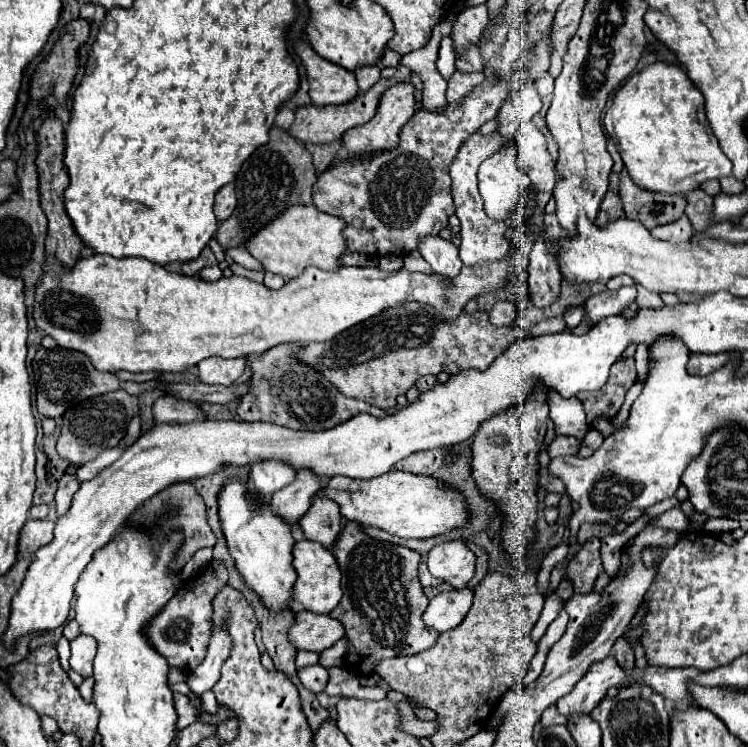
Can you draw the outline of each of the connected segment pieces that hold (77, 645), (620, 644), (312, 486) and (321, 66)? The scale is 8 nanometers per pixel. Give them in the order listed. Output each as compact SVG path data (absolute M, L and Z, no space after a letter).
M78 636L76 640L70 642L72 656L70 656L70 666L76 670L82 678L92 676L92 660L96 656L96 640L92 636Z
M622 636L622 640L618 640L618 642L614 644L612 654L614 654L614 658L618 660L618 664L620 664L622 668L634 668L634 652L632 652L626 636Z
M298 472L296 480L272 496L270 508L284 522L298 524L306 514L312 496L320 488L320 478L312 472Z
M300 42L296 46L298 56L308 72L310 82L310 98L316 106L326 104L348 104L358 96L360 88L356 84L354 72L348 72L324 58L320 58L310 44Z

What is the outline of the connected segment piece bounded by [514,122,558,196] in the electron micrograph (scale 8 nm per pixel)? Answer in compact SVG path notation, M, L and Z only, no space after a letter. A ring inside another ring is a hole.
M528 122L518 128L514 140L518 148L518 168L530 176L536 192L550 196L558 184L558 172L556 162L546 150L544 134L532 122Z

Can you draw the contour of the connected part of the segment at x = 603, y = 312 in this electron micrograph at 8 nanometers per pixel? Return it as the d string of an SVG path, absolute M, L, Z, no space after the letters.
M622 286L614 292L610 292L610 290L598 292L584 302L584 310L586 310L584 320L598 322L606 316L622 314L622 310L626 310L634 300L636 300L636 288L632 288L632 286Z

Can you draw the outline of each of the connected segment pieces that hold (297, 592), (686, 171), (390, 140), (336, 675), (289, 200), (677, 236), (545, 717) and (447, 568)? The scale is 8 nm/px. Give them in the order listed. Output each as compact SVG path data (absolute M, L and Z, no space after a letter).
M312 540L296 542L296 546L294 546L294 568L298 574L298 580L294 584L294 602L302 604L310 612L330 614L342 596L342 586L340 586L342 576L340 576L340 568L336 564L334 554L328 548L324 548L320 542L312 542Z
M654 62L642 72L634 72L614 92L604 128L640 188L688 194L704 180L732 176L732 162L710 132L700 88L696 88L684 68L676 68L674 64Z
M400 82L390 86L382 96L380 96L380 104L376 110L376 116L366 122L364 126L356 126L352 130L348 130L342 136L342 142L348 150L348 156L360 156L360 154L370 154L370 152L380 152L380 150L392 150L398 146L398 134L402 130L402 126L408 122L408 118L412 118L416 112L416 100L414 100L414 86L410 82Z
M334 666L330 668L330 678L328 678L328 684L324 688L324 694L328 696L338 696L338 698L366 698L366 700L382 700L386 698L390 690L384 690L384 688L366 688L366 686L360 686L358 682L358 676L354 672L348 672L346 668L342 666Z
M272 128L270 140L254 150L254 154L244 162L236 176L236 196L238 208L236 212L220 222L216 240L224 250L230 248L246 248L248 240L270 220L280 216L286 208L296 204L312 204L312 184L316 182L316 170L312 166L310 152L292 138L286 130Z
M684 216L680 220L676 220L676 222L670 222L670 224L664 224L664 226L654 228L652 230L652 236L656 236L658 240L672 242L672 244L682 244L682 242L686 242L692 236L692 224Z
M550 706L550 708L546 708L546 710L544 710L544 714L542 714L542 718L540 718L540 724L542 724L542 726L556 726L556 724L566 724L566 718L564 718L562 714L558 714L554 706Z
M446 542L434 546L426 558L428 570L432 576L442 578L454 588L466 588L466 584L474 578L476 556L464 542Z

